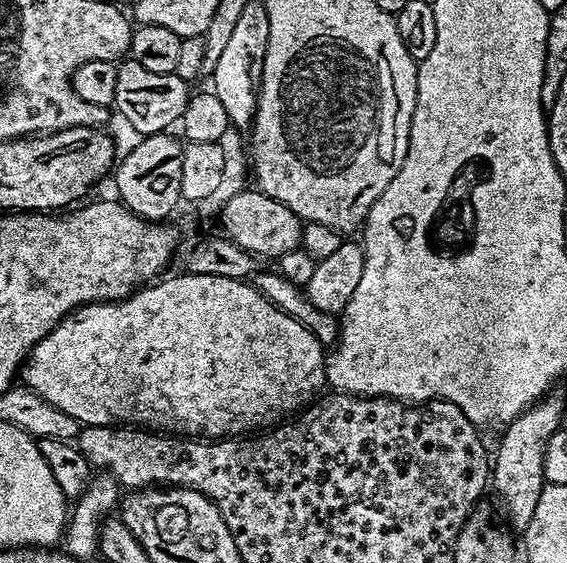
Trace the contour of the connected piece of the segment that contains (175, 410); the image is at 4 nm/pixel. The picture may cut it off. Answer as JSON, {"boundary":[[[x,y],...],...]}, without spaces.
{"boundary":[[[176,274],[170,280],[158,279],[126,296],[124,300],[111,300],[103,304],[85,304],[63,317],[29,353],[29,359],[23,365],[23,384],[35,394],[39,394],[51,406],[71,414],[81,426],[136,426],[141,430],[152,430],[186,438],[241,438],[258,430],[268,429],[294,414],[300,413],[322,391],[326,383],[326,353],[315,334],[307,330],[295,318],[283,314],[252,283],[218,276],[191,276]]]}

